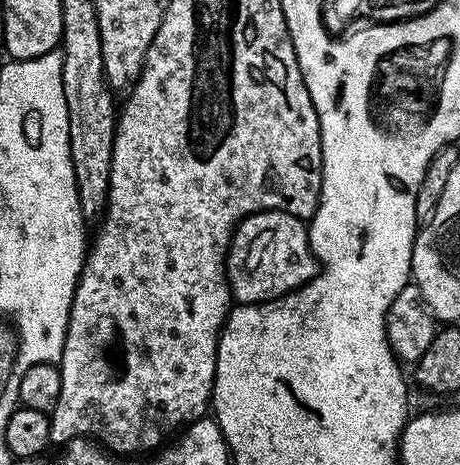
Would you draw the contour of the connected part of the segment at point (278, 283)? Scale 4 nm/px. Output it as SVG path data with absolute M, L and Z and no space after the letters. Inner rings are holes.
M254 212L241 220L230 239L230 250L226 253L226 281L230 283L231 297L238 304L262 304L266 300L296 292L317 274L319 267L314 259L314 250L310 247L307 225L287 212Z

